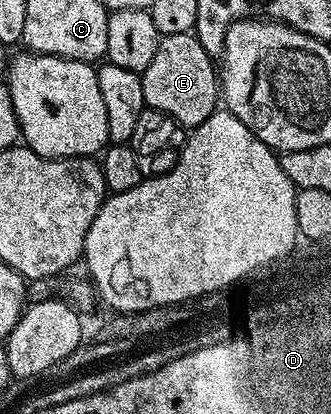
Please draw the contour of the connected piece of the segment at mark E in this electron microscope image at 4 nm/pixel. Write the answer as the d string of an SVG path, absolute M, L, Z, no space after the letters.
M165 34L160 37L157 56L149 63L141 75L143 79L143 100L150 109L160 110L168 114L174 122L184 128L194 128L203 123L217 108L221 98L217 66L212 58L207 55L205 48L201 48L198 38L190 34Z

